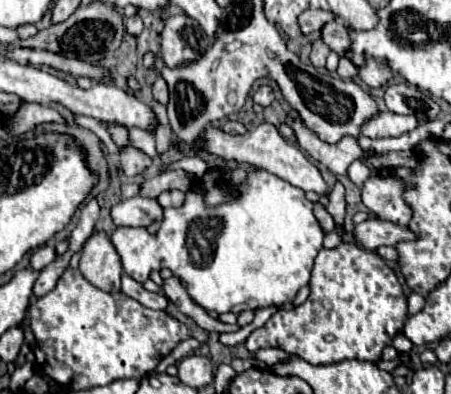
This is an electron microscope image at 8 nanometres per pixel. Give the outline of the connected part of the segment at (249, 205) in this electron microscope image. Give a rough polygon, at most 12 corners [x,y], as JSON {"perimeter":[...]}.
{"perimeter":[[266,170],[158,234],[116,228],[124,272],[168,268],[206,312],[290,304],[324,232]]}

